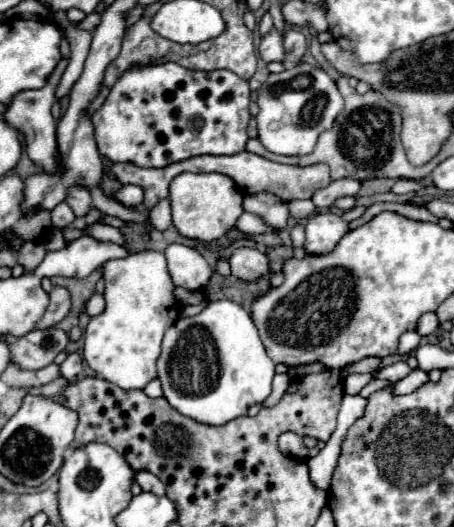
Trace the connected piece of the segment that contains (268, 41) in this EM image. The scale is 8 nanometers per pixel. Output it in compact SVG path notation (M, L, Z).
M272 29L272 31L262 39L258 51L260 51L260 57L262 57L266 63L270 63L270 61L284 61L282 35L280 35L276 29Z

